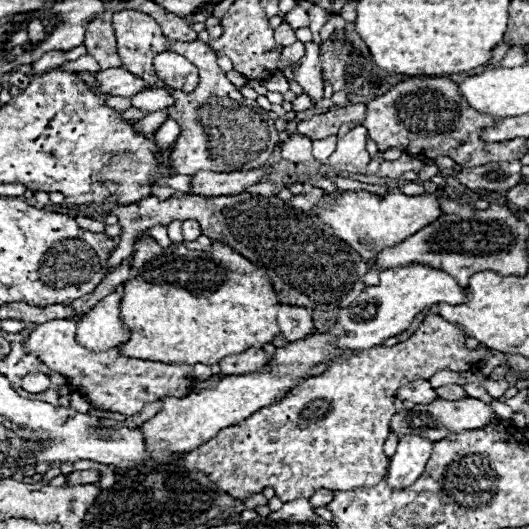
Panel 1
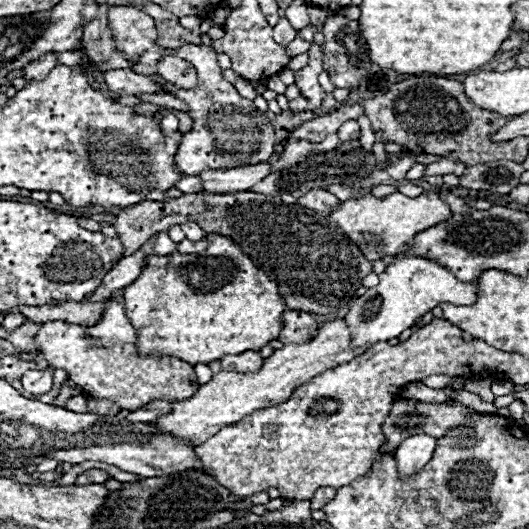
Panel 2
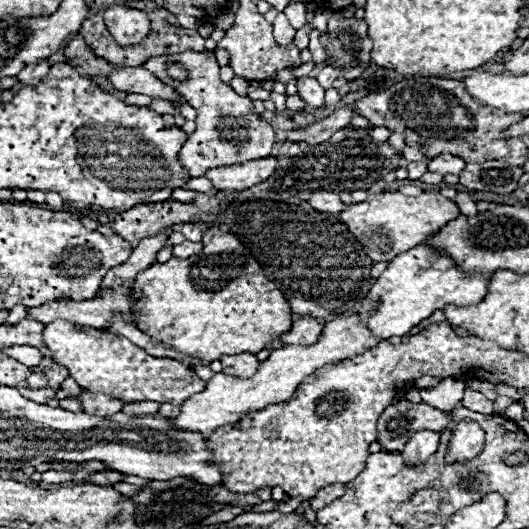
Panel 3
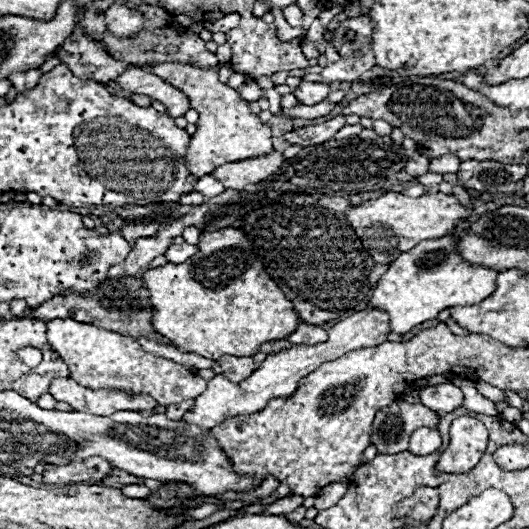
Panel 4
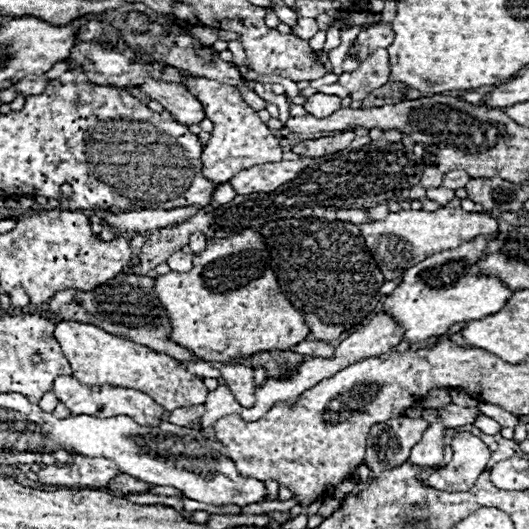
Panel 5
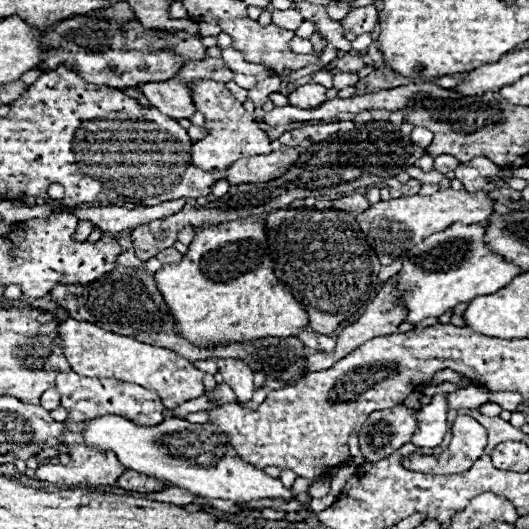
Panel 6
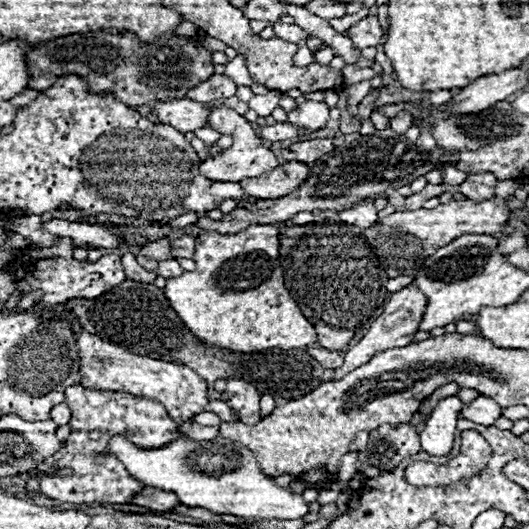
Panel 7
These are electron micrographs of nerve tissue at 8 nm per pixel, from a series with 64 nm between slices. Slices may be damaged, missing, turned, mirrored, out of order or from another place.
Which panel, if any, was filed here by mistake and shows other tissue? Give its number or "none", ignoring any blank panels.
none

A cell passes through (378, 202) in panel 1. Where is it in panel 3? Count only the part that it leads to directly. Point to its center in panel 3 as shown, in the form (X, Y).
(387, 223)

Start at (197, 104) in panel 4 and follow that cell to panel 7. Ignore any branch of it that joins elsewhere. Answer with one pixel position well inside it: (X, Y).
(248, 157)

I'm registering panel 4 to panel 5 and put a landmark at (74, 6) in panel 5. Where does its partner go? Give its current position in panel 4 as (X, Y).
(57, 4)

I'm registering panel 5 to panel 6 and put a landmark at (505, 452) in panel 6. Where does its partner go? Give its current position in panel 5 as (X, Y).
(504, 470)

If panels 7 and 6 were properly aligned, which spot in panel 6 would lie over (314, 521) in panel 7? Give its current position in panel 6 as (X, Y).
(306, 507)

